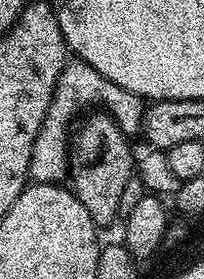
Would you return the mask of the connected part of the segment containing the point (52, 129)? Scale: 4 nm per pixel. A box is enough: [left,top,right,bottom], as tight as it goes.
[28,60,146,185]

